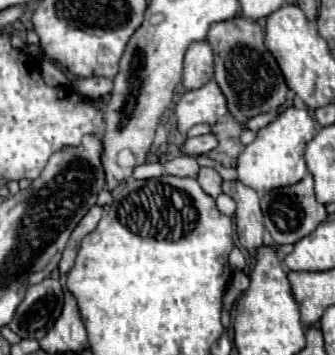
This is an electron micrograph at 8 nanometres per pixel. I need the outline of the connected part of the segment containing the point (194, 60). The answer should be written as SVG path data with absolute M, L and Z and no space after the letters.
M206 40L192 42L184 58L184 88L194 90L214 78L214 52Z

